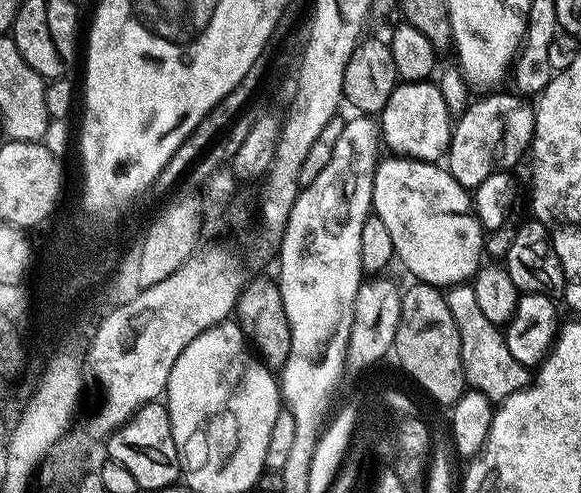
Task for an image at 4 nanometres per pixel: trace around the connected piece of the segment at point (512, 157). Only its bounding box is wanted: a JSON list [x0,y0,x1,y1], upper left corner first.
[448,92,534,188]

